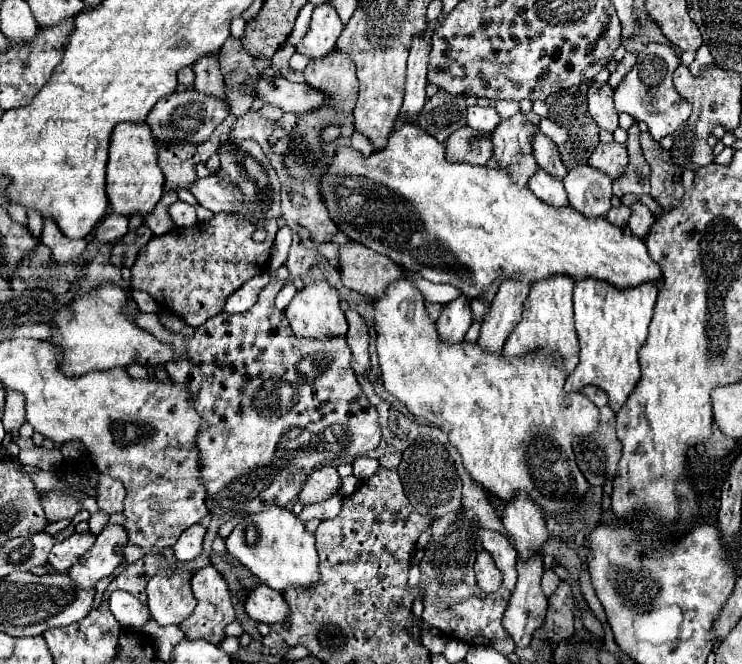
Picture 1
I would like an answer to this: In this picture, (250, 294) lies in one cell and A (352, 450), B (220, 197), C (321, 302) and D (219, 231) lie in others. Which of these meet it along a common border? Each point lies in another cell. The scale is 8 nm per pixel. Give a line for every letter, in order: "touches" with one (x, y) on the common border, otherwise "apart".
A: touches (248, 308)
B: apart
C: apart
D: touches (241, 286)

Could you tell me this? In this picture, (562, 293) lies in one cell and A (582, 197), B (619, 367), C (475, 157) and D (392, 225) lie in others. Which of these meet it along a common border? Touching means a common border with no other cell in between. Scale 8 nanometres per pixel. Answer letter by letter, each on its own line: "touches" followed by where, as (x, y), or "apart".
A: apart
B: touches (575, 330)
C: apart
D: touches (555, 274)

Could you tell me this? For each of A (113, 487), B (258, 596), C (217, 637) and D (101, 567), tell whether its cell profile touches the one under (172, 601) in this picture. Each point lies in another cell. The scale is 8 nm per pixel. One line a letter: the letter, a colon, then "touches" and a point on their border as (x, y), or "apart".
A: apart
B: apart
C: touches (193, 596)
D: apart

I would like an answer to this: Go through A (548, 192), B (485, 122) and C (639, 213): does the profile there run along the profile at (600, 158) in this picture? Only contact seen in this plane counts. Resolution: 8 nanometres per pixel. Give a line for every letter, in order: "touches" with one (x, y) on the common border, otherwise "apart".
A: apart
B: apart
C: apart

